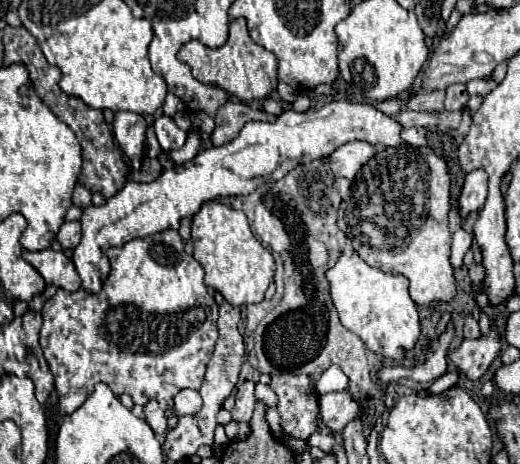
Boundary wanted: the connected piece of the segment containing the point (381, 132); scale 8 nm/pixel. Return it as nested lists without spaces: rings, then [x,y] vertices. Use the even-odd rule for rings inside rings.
[[[332,101],[316,111],[284,111],[274,123],[250,121],[228,145],[204,149],[192,161],[164,171],[152,183],[128,181],[122,191],[106,201],[106,205],[90,205],[82,213],[82,241],[72,255],[82,279],[82,289],[88,293],[98,293],[102,289],[110,273],[110,261],[102,253],[104,245],[118,242],[122,245],[126,241],[122,237],[136,239],[164,229],[178,229],[180,219],[192,217],[204,201],[230,195],[250,195],[262,183],[280,181],[296,165],[330,157],[344,143],[360,139],[370,145],[382,143],[386,147],[398,147],[402,145],[400,131],[400,123],[368,103]]]

